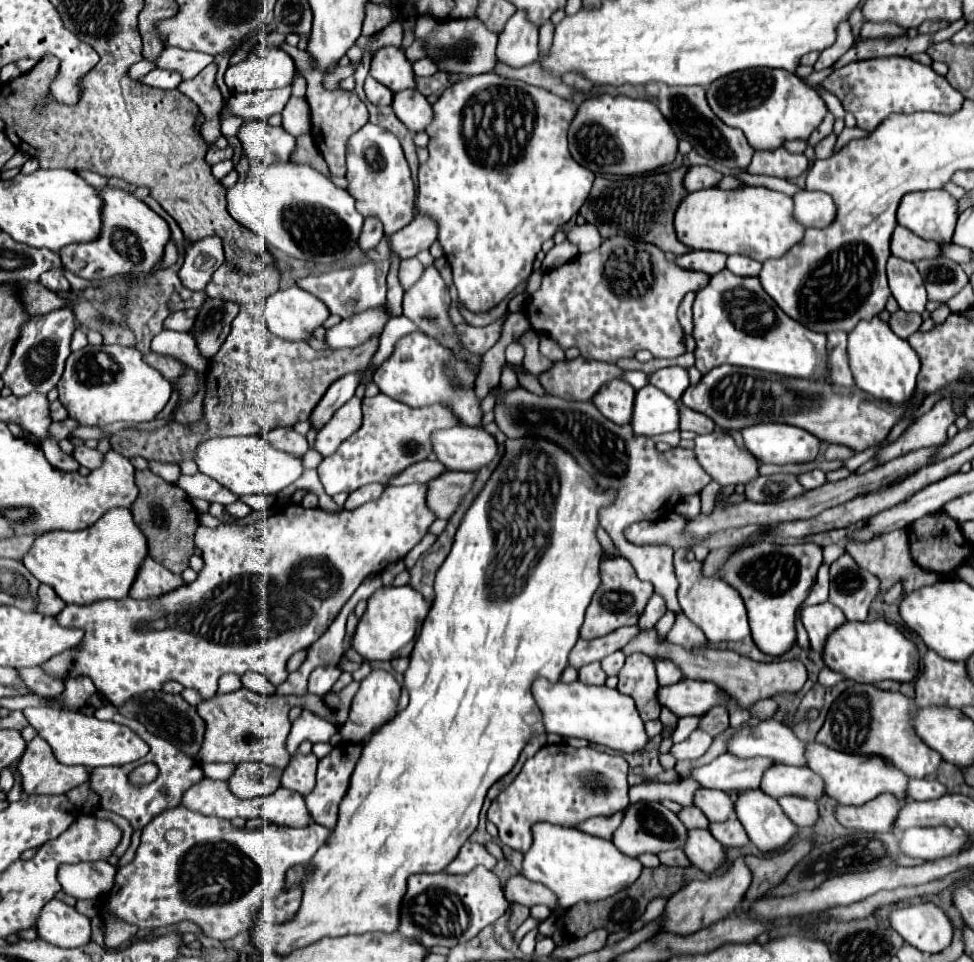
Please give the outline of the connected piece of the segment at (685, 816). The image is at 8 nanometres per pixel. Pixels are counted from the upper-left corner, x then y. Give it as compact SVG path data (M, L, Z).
M685 806L685 808L681 808L681 812L677 816L679 816L679 820L683 820L683 824L687 828L707 828L707 824L709 824L705 814L699 812L697 806Z

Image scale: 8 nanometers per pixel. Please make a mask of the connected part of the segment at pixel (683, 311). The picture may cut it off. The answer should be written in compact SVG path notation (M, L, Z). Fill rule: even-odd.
M689 292L689 294L683 298L681 306L679 306L679 322L681 322L685 334L693 334L693 312L691 312L693 300L695 300L695 292Z

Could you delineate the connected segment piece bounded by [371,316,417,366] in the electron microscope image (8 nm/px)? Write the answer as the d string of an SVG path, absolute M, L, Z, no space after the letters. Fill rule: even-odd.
M405 316L391 318L391 320L387 322L385 330L381 332L381 346L379 346L377 354L375 354L375 358L371 360L371 364L373 364L373 366L379 366L379 364L389 356L389 352L391 352L393 346L395 346L395 342L397 342L401 336L405 336L405 334L409 334L409 332L415 332L415 330L417 330L417 326L415 326L411 320L407 320Z

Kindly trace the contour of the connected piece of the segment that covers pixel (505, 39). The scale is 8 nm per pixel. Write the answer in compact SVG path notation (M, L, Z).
M517 10L499 32L497 58L513 68L533 64L539 56L537 38L539 28L527 20L527 12Z

